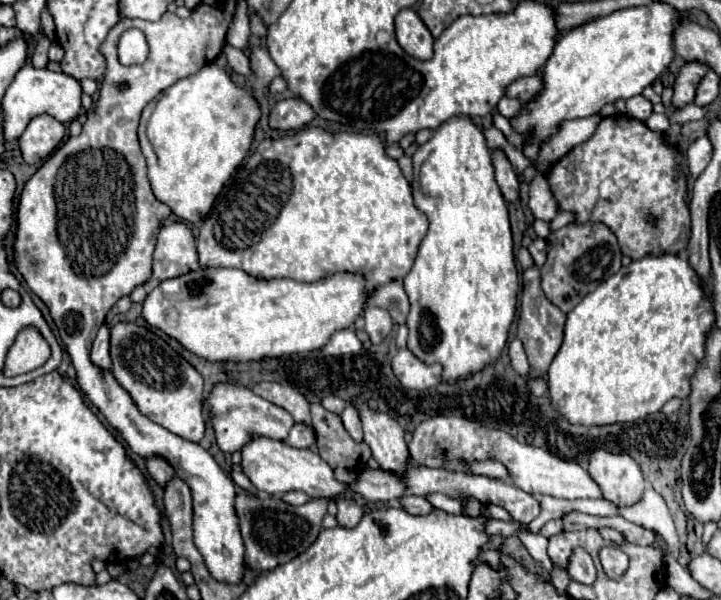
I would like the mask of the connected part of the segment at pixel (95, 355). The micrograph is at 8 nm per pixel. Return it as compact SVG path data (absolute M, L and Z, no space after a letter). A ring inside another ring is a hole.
M101 326L101 330L97 332L97 338L93 340L91 362L97 368L101 368L101 370L109 370L111 368L111 358L109 358L109 328L107 326Z

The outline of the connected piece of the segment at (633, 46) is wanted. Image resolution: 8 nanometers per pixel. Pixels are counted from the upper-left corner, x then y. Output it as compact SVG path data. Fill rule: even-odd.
M653 2L651 6L617 10L565 32L543 66L543 88L509 120L513 130L525 138L525 144L543 144L559 132L563 120L599 114L609 102L641 94L643 88L651 86L673 60L675 52L671 34L679 18L681 12L669 4Z

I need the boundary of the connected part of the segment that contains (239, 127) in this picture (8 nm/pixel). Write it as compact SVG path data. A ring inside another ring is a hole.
M215 62L163 90L145 106L139 124L155 196L181 220L191 224L203 220L225 182L249 156L259 118L261 106L253 92L235 84Z

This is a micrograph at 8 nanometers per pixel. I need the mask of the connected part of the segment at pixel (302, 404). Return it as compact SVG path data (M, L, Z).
M259 382L251 388L257 396L285 408L295 422L305 422L311 424L311 416L309 416L309 402L303 398L303 394L299 394L295 388L291 386L283 386L283 384L275 384L275 382Z

